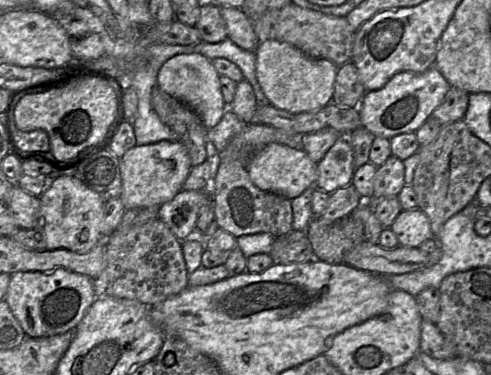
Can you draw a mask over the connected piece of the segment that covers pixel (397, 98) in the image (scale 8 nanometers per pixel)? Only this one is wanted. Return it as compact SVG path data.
M436 66L424 72L395 74L381 89L366 91L359 104L361 126L376 137L391 139L398 134L416 132L442 103L451 85Z

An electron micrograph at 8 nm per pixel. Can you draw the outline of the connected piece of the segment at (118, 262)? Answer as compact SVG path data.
M159 218L144 224L132 226L130 229L116 229L110 236L103 238L106 245L106 267L93 280L96 298L116 297L137 300L147 306L156 306L167 298L179 294L188 287L188 273L179 239Z

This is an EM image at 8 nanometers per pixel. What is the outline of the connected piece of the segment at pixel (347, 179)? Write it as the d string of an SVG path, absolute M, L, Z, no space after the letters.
M341 136L317 163L314 186L330 195L338 188L350 185L354 171L353 148L348 138Z

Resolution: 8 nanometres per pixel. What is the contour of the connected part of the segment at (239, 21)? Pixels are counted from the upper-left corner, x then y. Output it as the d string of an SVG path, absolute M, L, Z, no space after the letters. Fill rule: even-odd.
M220 6L225 21L227 37L244 50L255 51L258 40L252 23L240 8Z

